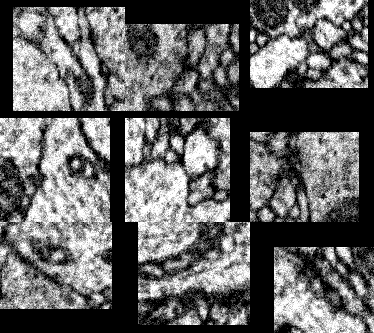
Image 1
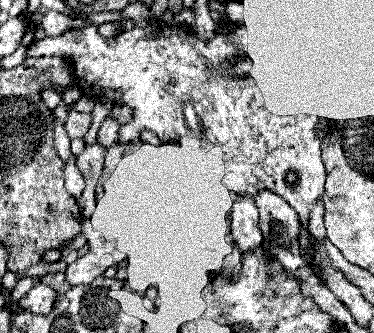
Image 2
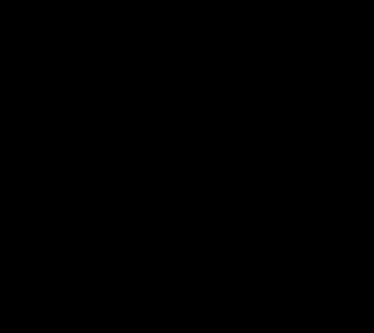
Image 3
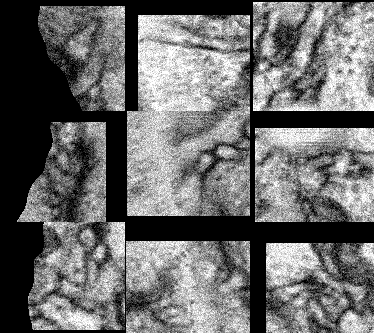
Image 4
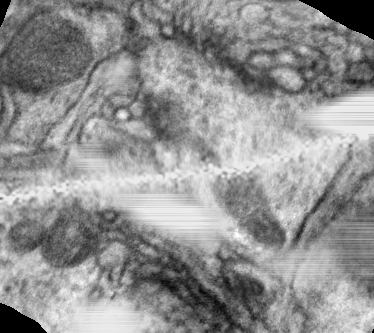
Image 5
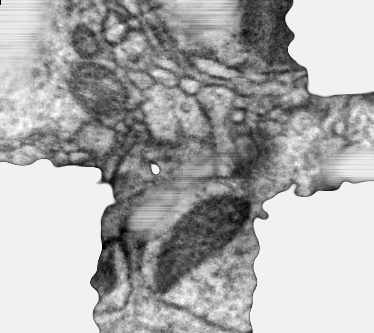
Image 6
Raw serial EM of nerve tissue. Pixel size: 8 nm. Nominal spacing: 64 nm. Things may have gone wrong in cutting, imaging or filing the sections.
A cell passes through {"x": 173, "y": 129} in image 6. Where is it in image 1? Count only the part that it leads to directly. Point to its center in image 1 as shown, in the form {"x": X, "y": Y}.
{"x": 263, "y": 74}

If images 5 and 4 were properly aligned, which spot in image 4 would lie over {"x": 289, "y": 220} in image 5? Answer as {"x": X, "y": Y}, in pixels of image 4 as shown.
{"x": 232, "y": 64}

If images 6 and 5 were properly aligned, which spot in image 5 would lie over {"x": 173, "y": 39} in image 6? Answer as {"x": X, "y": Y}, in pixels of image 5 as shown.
{"x": 19, "y": 154}

